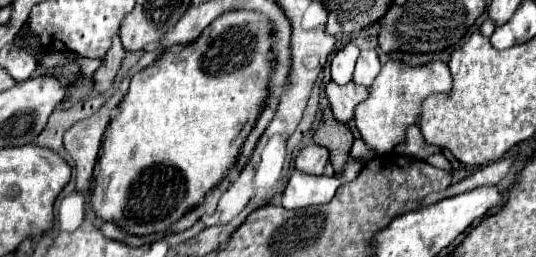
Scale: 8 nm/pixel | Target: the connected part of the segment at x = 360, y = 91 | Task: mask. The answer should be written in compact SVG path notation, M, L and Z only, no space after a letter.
M330 81L326 85L326 97L334 111L334 117L340 123L348 123L354 117L356 105L368 97L368 89L354 85L354 81L350 81L348 85L336 85L334 81Z

